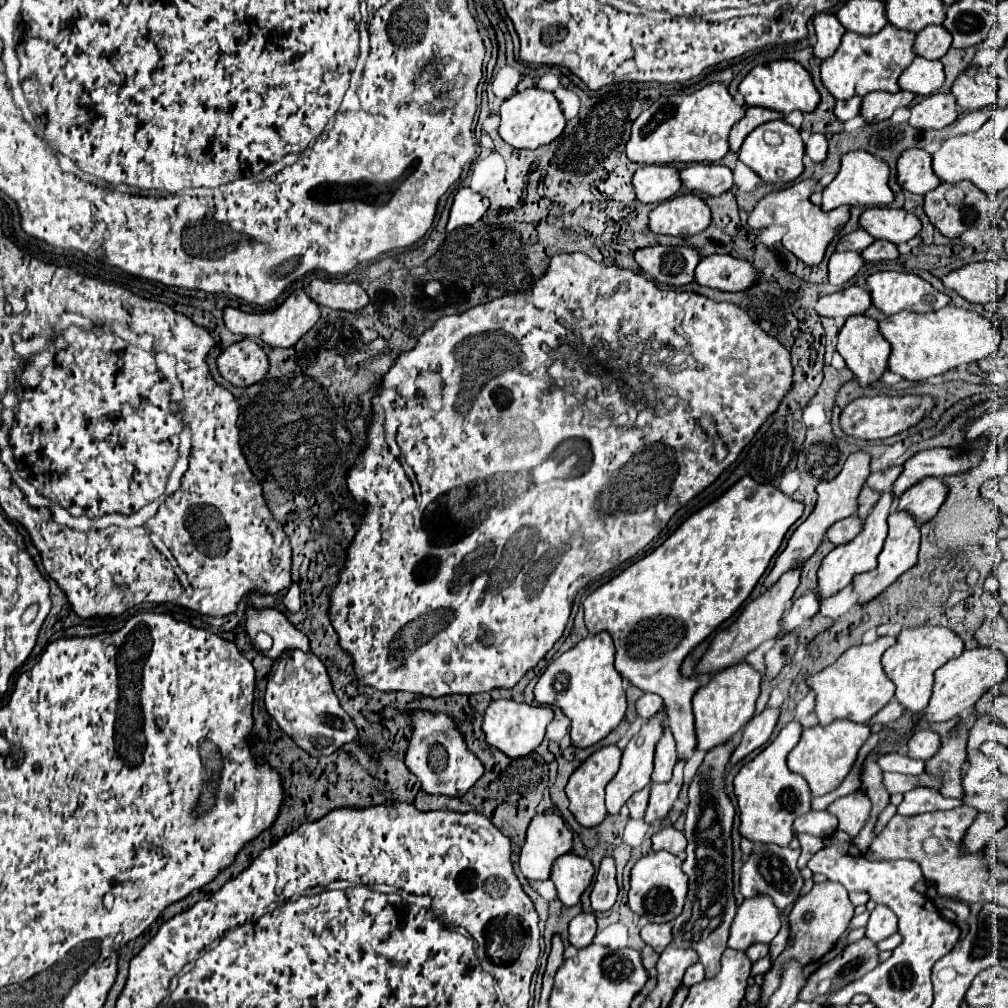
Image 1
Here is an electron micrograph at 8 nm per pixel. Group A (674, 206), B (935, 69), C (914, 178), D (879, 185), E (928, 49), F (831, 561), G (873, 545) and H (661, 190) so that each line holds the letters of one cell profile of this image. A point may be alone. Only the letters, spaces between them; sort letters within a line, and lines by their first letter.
A
B
C
D
E
F G
H

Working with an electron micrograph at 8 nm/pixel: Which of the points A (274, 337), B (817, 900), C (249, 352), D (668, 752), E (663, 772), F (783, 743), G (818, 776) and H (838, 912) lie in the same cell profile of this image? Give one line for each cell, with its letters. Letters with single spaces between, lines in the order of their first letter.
A
B H
C
D E
F
G

